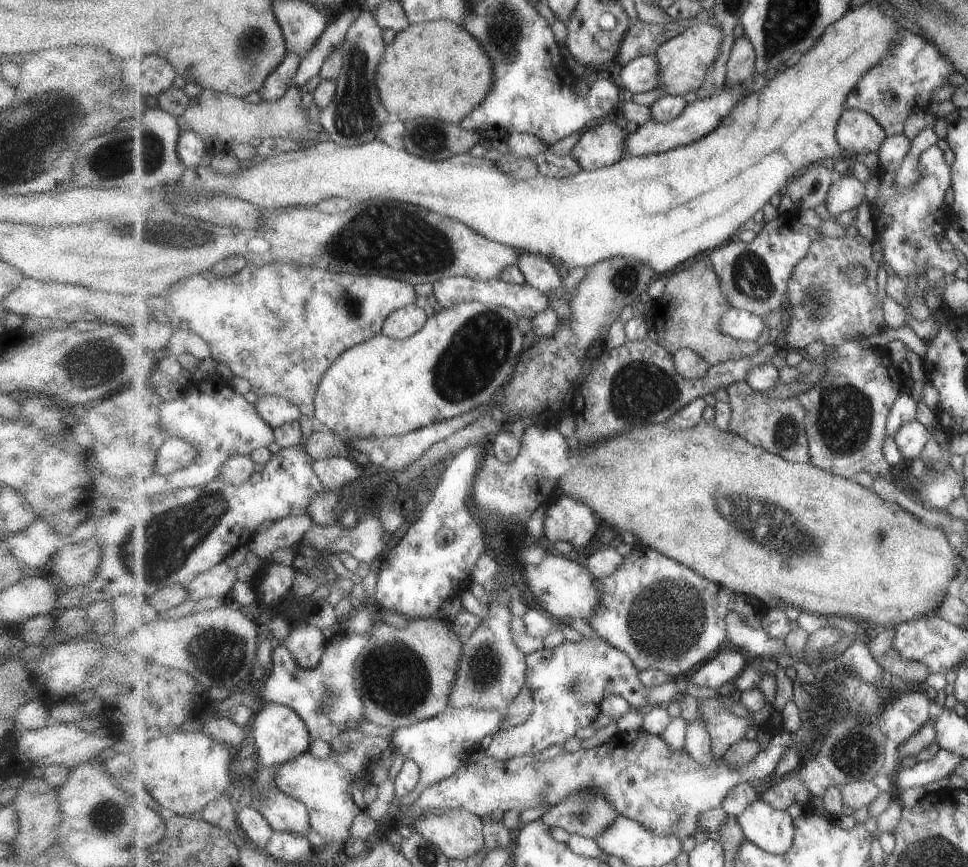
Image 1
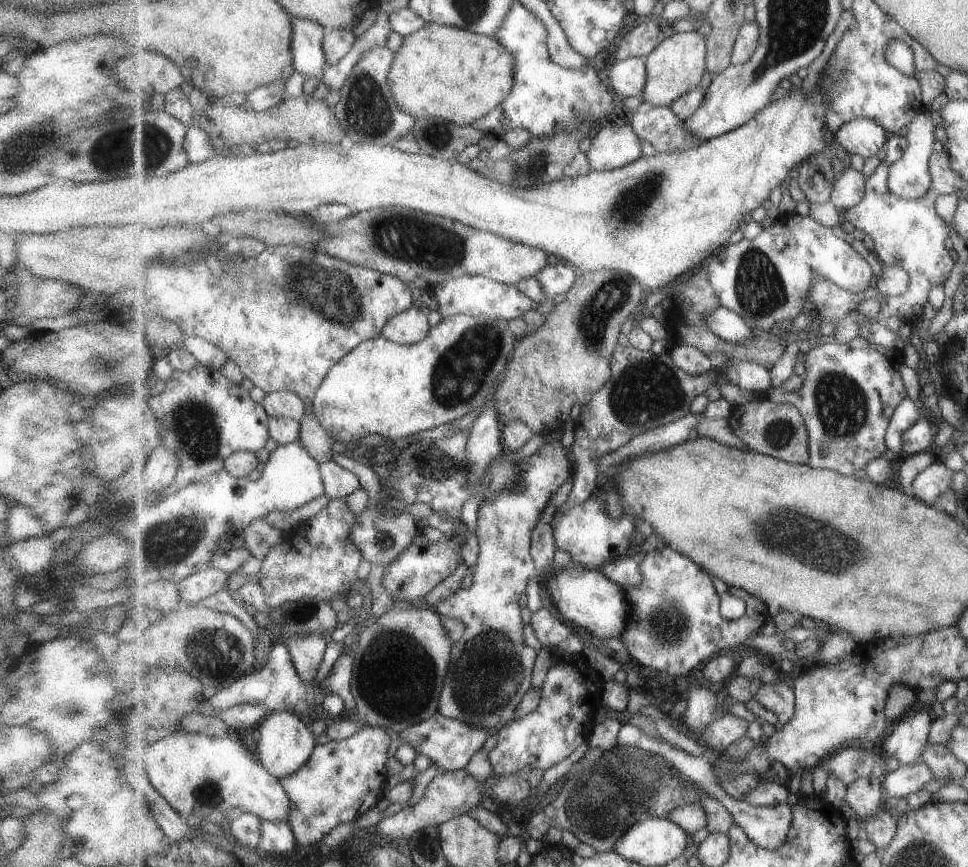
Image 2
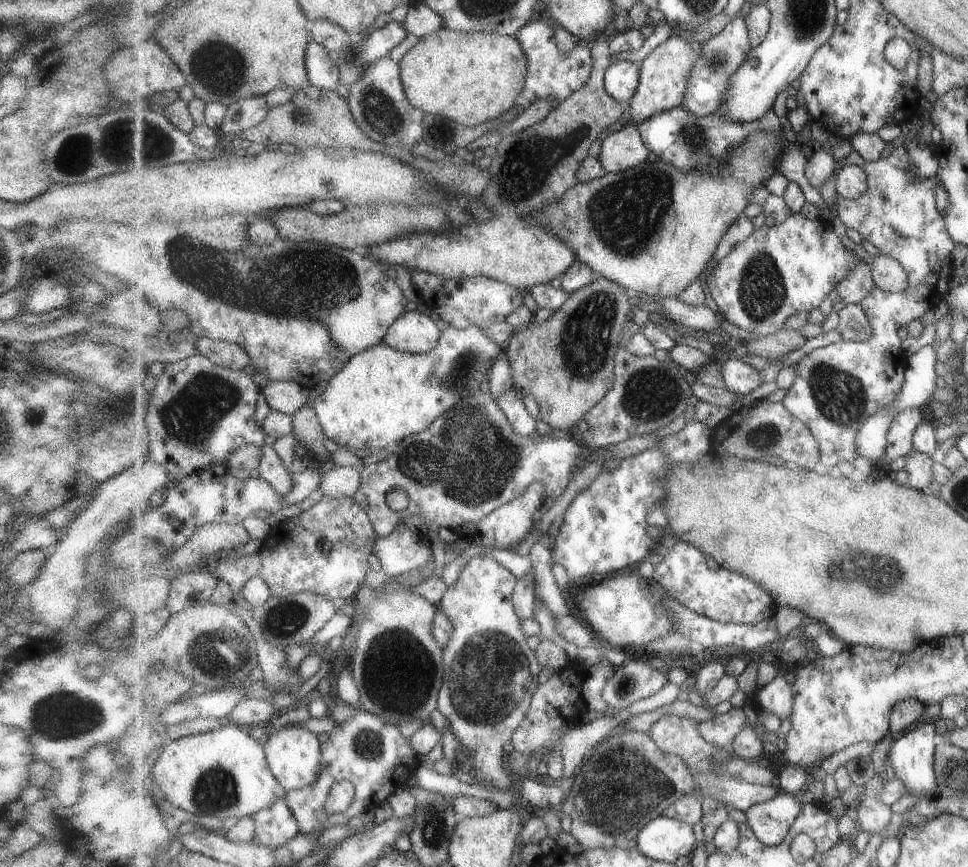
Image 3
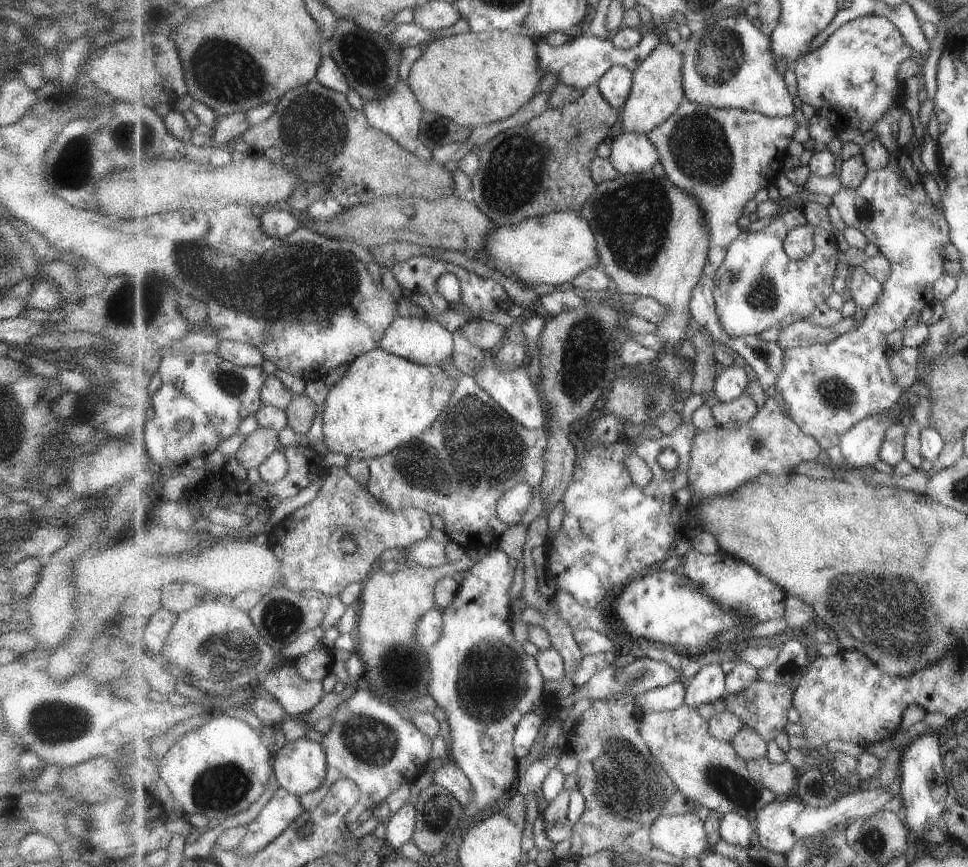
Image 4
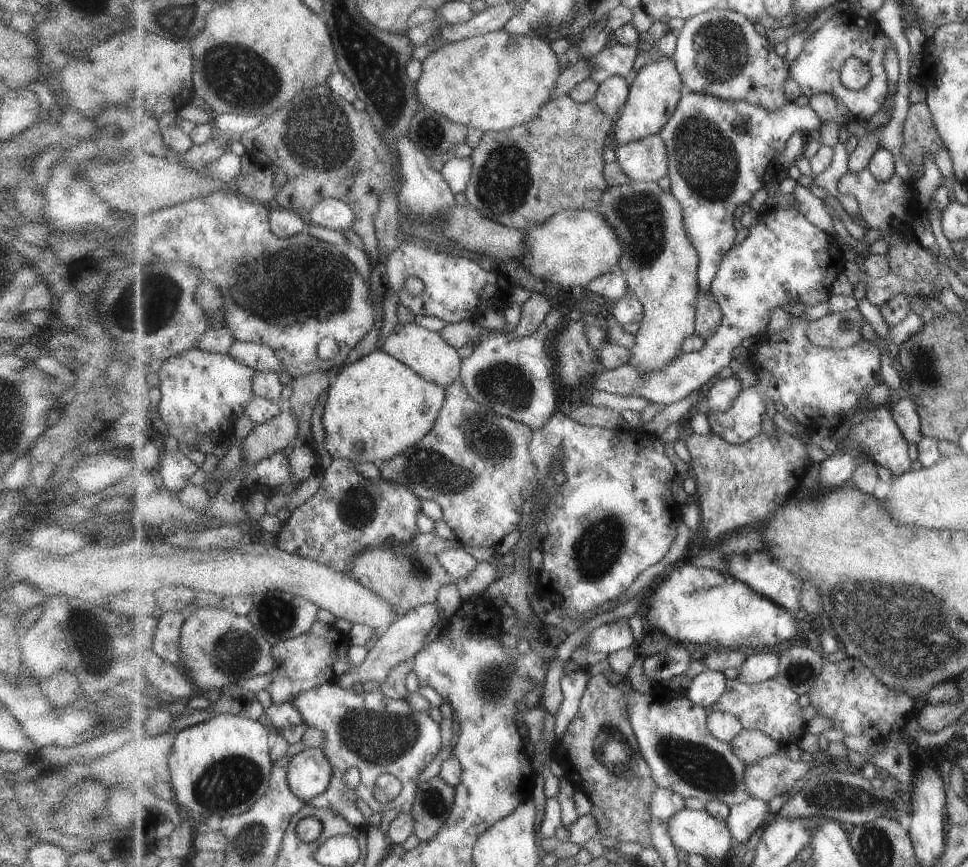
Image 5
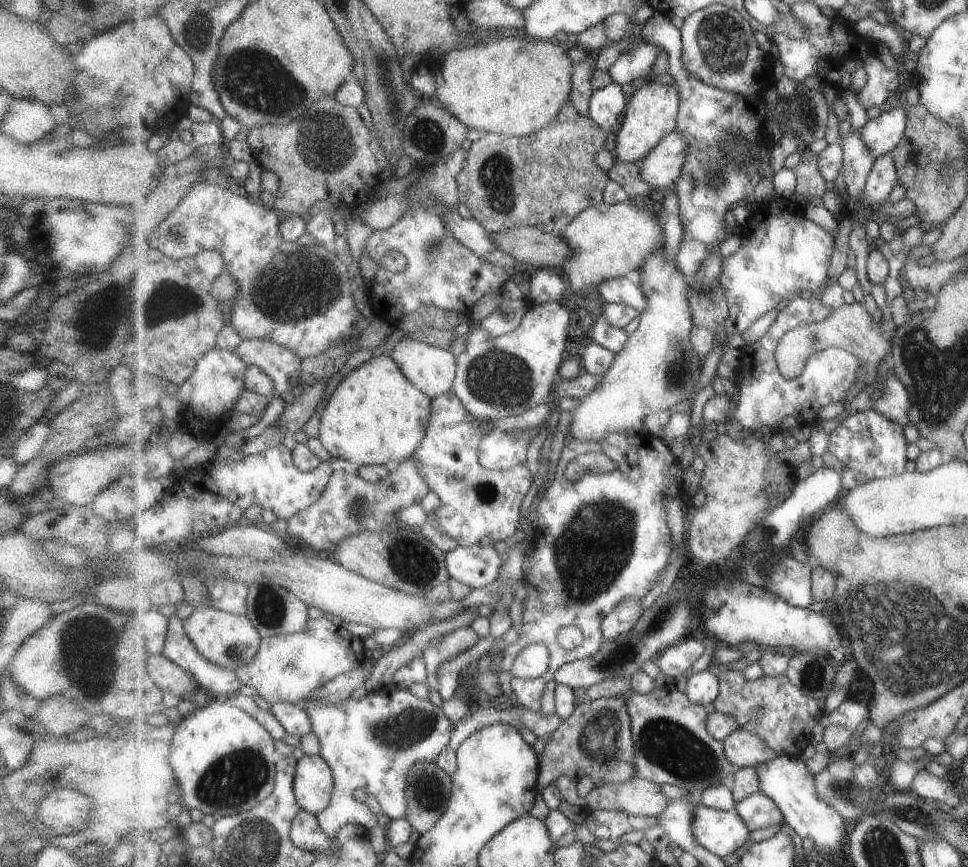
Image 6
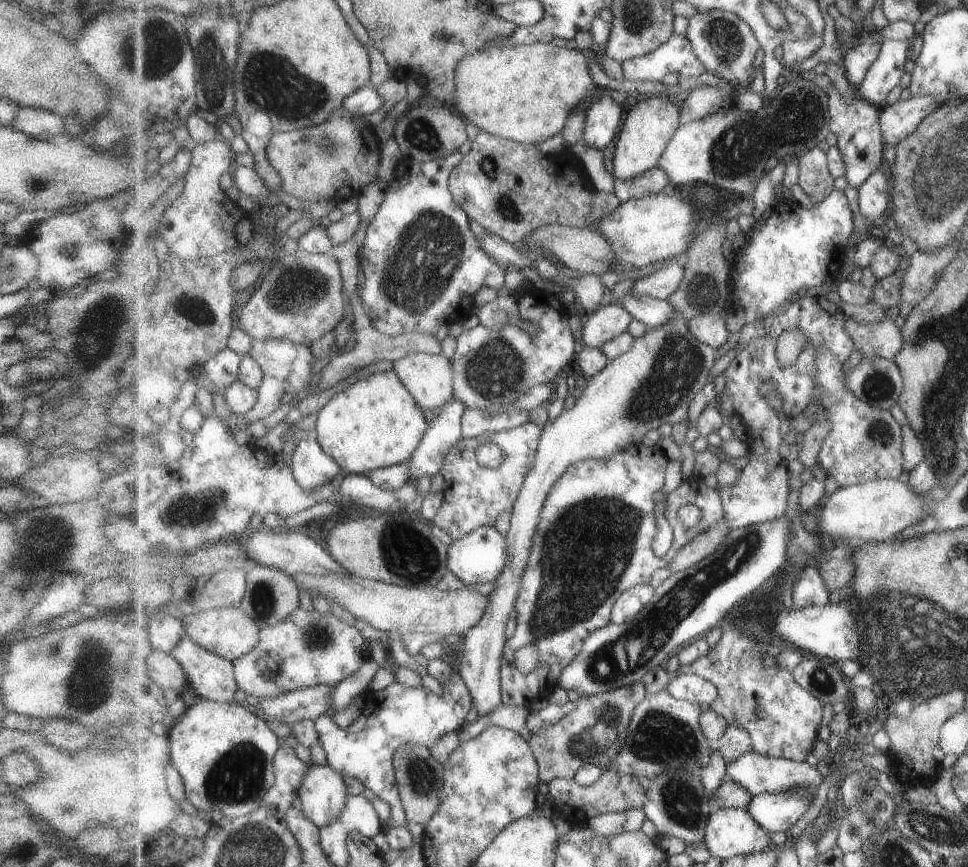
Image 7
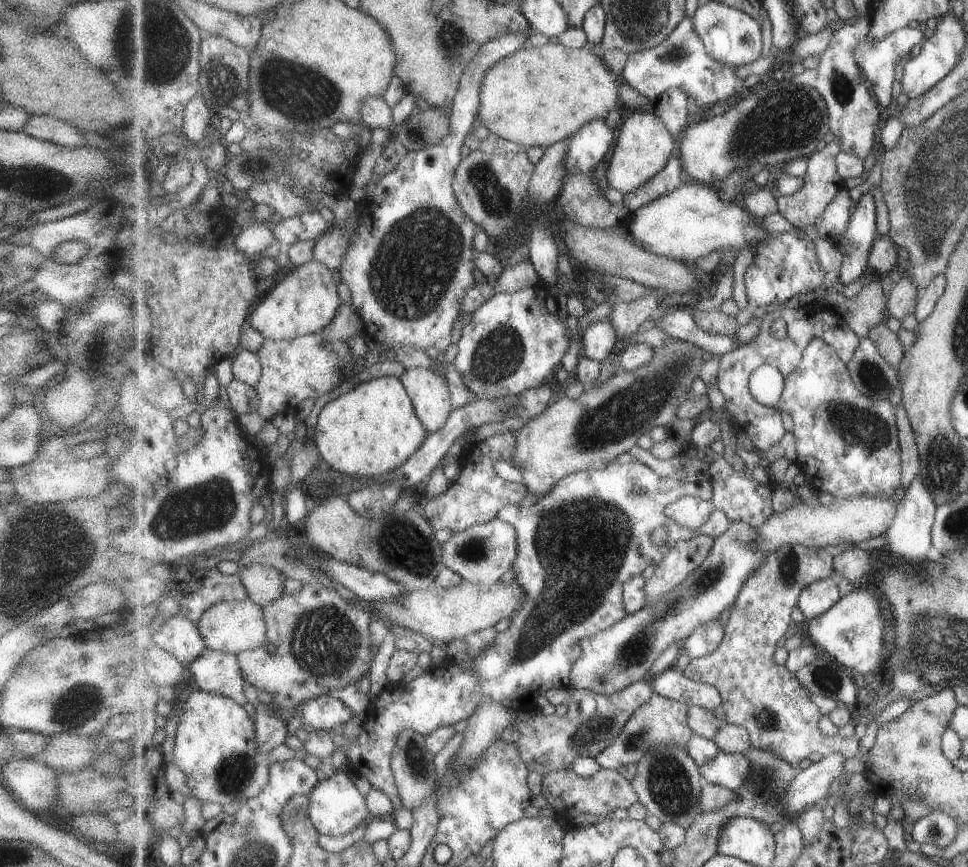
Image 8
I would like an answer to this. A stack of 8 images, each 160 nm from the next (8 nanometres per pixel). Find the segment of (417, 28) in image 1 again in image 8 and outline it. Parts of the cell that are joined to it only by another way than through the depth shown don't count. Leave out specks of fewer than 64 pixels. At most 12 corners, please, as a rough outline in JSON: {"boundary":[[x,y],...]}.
{"boundary":[[588,46],[491,66],[478,119],[549,148],[622,108]]}

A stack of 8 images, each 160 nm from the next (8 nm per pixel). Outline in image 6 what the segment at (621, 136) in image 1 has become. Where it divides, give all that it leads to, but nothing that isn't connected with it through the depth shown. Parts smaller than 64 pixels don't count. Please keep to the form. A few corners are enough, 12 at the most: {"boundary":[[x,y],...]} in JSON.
{"boundary":[[666,134],[637,162],[655,190],[675,186],[688,140]]}

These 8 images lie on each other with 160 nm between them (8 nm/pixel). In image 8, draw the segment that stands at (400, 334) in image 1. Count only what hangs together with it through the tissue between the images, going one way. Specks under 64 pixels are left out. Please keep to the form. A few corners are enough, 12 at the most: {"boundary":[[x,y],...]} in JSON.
{"boundary":[[409,368],[400,380],[428,433],[454,411],[436,368]]}

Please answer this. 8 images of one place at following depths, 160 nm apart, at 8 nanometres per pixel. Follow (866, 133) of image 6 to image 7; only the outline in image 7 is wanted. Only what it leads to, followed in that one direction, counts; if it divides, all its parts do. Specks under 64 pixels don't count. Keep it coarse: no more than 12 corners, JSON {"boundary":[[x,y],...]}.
{"boundary":[[931,95],[881,109],[884,148],[896,147],[937,107]]}

